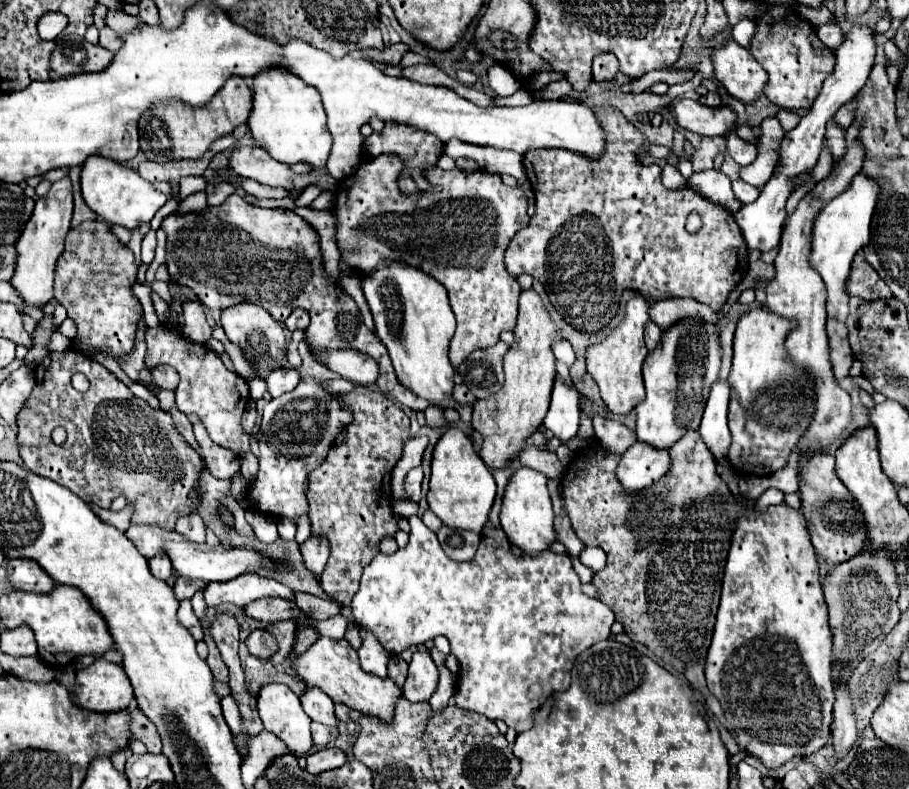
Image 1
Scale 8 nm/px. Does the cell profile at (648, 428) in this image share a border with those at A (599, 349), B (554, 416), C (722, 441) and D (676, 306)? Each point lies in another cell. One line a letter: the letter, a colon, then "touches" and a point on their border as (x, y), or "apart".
A: touches (643, 381)
B: apart
C: touches (705, 403)
D: touches (686, 319)

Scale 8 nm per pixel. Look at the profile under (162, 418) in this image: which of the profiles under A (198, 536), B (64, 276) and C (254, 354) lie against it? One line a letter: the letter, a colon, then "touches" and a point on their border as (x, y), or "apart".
A: touches (183, 516)
B: touches (81, 350)
C: apart

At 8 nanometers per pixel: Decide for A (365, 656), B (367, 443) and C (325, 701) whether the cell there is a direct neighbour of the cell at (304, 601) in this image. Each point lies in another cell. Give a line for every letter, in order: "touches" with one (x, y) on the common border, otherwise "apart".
A: apart
B: touches (336, 602)
C: apart

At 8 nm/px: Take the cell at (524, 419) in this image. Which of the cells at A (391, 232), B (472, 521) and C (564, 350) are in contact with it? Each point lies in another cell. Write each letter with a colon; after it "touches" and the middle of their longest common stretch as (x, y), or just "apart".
A: touches (517, 310)
B: touches (483, 460)
C: touches (552, 347)

